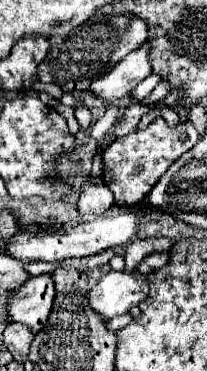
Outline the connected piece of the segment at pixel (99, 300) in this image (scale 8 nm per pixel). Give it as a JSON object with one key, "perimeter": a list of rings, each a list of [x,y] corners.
{"perimeter":[[[109,271],[91,291],[89,305],[103,315],[113,319],[117,315],[129,313],[141,301],[147,299],[149,281],[139,271]]]}

